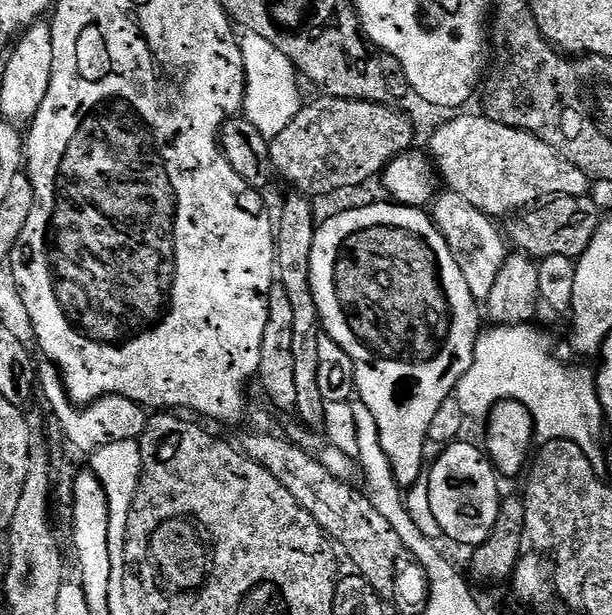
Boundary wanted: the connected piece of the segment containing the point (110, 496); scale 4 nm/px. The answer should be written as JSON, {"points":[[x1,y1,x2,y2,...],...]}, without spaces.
{"points":[[136,440,110,443,90,455,89,464,92,471,105,491,107,498,107,541,109,542,109,556,112,585,120,585,124,576,126,564,126,545,129,514,132,502,135,501,136,490,143,474,143,459,140,446]]}

